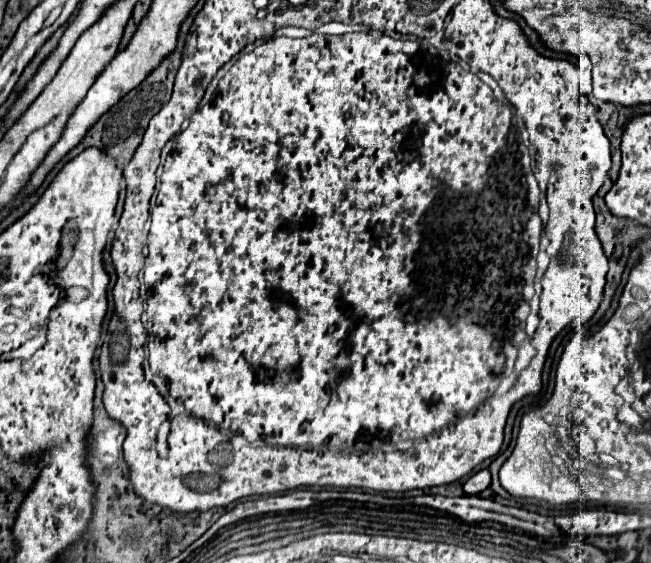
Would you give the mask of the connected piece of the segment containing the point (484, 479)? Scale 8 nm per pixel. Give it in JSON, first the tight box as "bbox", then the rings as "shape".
{"bbox":[463,470,491,496],"shape":[[[479,470],[463,484],[463,490],[465,490],[465,494],[473,496],[473,494],[479,494],[485,488],[489,488],[489,484],[491,484],[491,472],[489,470]]]}

